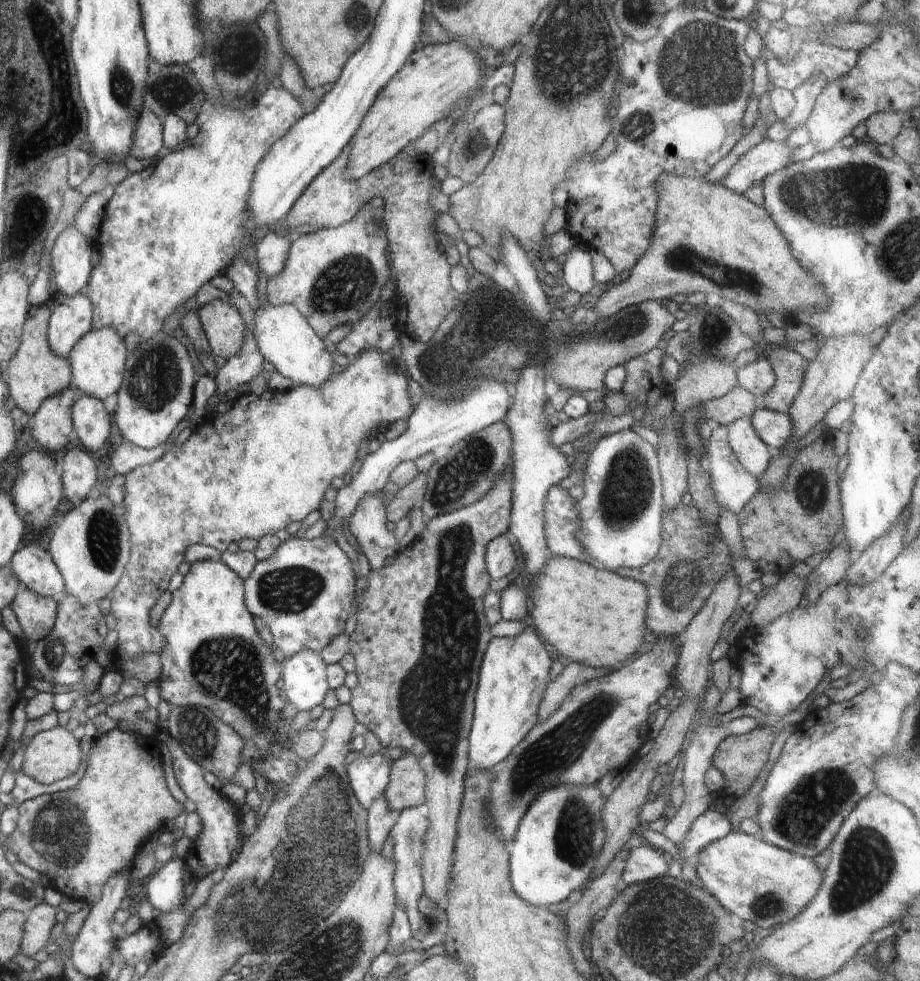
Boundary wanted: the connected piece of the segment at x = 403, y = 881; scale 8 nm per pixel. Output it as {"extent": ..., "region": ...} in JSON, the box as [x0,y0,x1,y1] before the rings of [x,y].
{"extent":[389,804,431,940],"region":[[[424,804],[423,806],[417,808],[412,807],[400,812],[397,821],[389,832],[392,836],[393,860],[395,862],[395,871],[393,874],[395,898],[396,902],[402,904],[407,912],[407,917],[410,918],[410,922],[412,922],[412,924],[409,924],[412,926],[411,933],[414,934],[416,940],[418,940],[420,936],[426,936],[426,934],[428,934],[428,928],[431,928],[428,924],[418,924],[420,912],[418,912],[418,907],[416,908],[416,904],[418,904],[420,897],[424,895],[421,866],[423,862],[424,838],[428,826],[427,806]]]}

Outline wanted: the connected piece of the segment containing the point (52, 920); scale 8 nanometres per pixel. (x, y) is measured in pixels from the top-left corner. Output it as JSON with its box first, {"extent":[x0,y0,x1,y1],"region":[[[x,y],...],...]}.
{"extent":[21,902,60,956],"region":[[[46,902],[37,904],[26,917],[21,950],[26,956],[40,956],[45,944],[52,940],[56,924],[60,924],[60,908]]]}

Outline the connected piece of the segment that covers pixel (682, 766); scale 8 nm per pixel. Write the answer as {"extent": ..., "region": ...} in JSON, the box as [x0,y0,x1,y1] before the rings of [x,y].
{"extent":[662,685,758,847],"region":[[[710,685],[710,688],[706,690],[705,698],[706,709],[704,715],[702,716],[698,727],[696,727],[692,732],[690,732],[687,741],[690,742],[686,752],[684,752],[684,758],[678,765],[679,775],[683,779],[684,788],[684,802],[682,806],[677,809],[676,814],[669,819],[668,824],[665,826],[662,834],[669,838],[680,847],[685,838],[687,837],[688,831],[691,829],[692,823],[701,815],[704,814],[709,809],[710,805],[710,791],[707,789],[705,783],[705,774],[708,768],[713,765],[713,754],[716,752],[718,745],[722,742],[728,735],[743,735],[754,730],[758,726],[756,720],[753,717],[745,716],[741,718],[734,719],[730,722],[724,722],[718,727],[710,727],[710,721],[718,718],[718,713],[716,712],[716,707],[718,706],[721,699],[721,694],[714,685]]]}

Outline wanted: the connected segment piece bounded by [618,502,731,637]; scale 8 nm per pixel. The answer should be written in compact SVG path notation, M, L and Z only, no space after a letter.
M680 502L674 508L663 508L663 518L662 542L658 554L643 567L620 570L618 574L637 580L647 588L649 601L645 624L652 632L664 637L678 635L686 630L694 615L706 604L719 580L731 570L731 552L720 533L717 533L717 527L705 523L694 504L684 505Z

